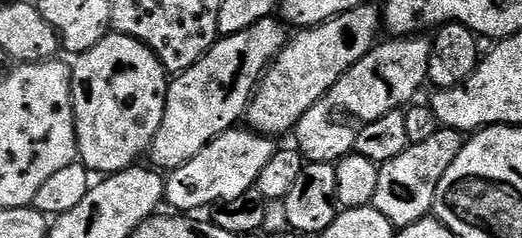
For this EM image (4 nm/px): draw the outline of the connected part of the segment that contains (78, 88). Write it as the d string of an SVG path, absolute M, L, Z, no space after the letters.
M107 33L106 37L99 40L93 48L84 51L83 54L77 55L73 59L70 87L72 88L72 100L74 101L74 123L76 124L76 136L78 137L78 156L80 162L88 171L93 172L95 175L98 173L98 176L118 174L120 171L129 168L129 166L135 165L141 159L138 157L141 154L143 157L149 151L152 140L160 128L160 120L164 120L168 75L157 56L140 40L136 40L132 36L124 36L123 34Z

